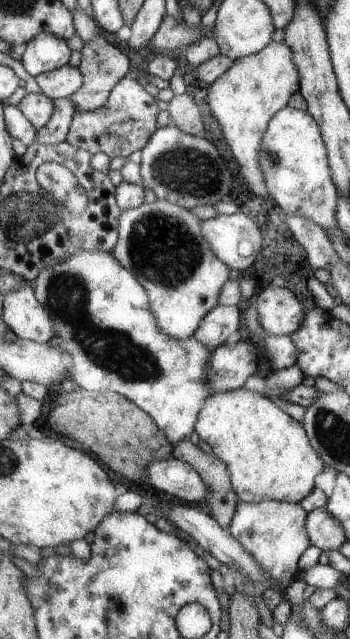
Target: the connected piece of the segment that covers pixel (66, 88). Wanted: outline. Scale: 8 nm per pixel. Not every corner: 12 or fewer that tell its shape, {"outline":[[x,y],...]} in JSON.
{"outline":[[66,66],[35,77],[48,98],[70,98],[84,82]]}

